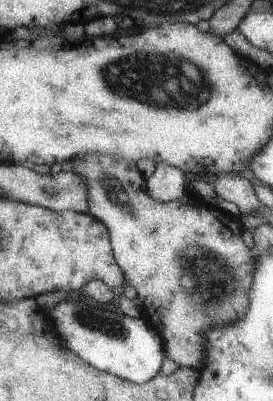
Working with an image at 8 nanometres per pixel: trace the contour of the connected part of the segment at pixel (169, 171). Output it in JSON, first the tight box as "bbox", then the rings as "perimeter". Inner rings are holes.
{"bbox":[145,163,189,203],"perimeter":[[[157,163],[155,171],[146,180],[145,186],[153,199],[166,203],[187,197],[185,186],[189,178],[181,168]]]}

